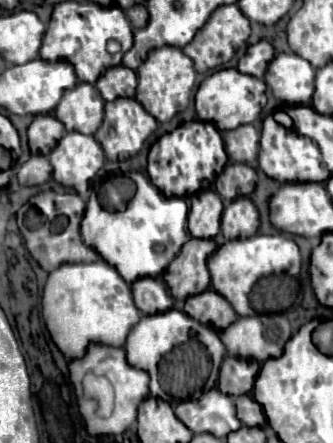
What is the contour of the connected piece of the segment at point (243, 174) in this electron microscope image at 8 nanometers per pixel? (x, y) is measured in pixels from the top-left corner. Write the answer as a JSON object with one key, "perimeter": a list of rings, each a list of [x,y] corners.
{"perimeter":[[[228,164],[218,176],[214,188],[224,202],[232,202],[242,196],[250,196],[256,186],[256,170],[248,164]]]}

